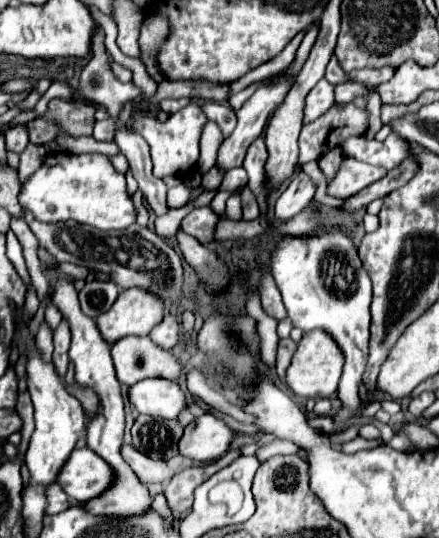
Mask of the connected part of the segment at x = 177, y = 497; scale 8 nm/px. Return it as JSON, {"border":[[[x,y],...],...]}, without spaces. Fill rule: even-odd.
{"border":[[[228,450],[222,458],[218,458],[216,462],[204,464],[204,466],[192,466],[192,468],[184,468],[180,470],[168,484],[168,488],[164,490],[166,500],[170,510],[174,510],[174,514],[186,514],[192,506],[192,492],[196,486],[200,486],[202,482],[206,482],[212,474],[216,474],[218,470],[222,470],[224,466],[228,466],[232,460],[238,458],[238,450]]]}

